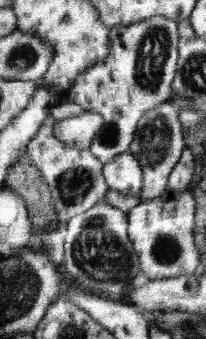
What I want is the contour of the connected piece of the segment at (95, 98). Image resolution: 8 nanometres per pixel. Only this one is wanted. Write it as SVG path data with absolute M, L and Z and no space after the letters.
M153 16L132 25L111 27L110 55L103 62L80 74L76 78L76 84L67 94L66 100L103 116L103 125L98 129L97 136L91 140L91 146L88 148L99 160L102 160L103 164L123 152L129 152L143 115L171 97L173 89L170 84L174 80L176 62L179 58L179 27L178 21L164 16Z

